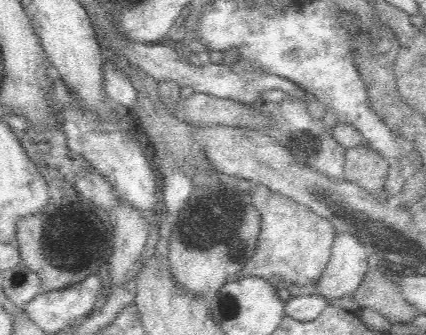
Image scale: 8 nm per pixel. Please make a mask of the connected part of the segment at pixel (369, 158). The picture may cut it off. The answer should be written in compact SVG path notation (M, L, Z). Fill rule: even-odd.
M357 145L347 151L345 171L341 179L351 181L361 189L381 197L381 191L385 191L385 181L389 171L391 171L391 165L381 153L373 151L371 147Z

